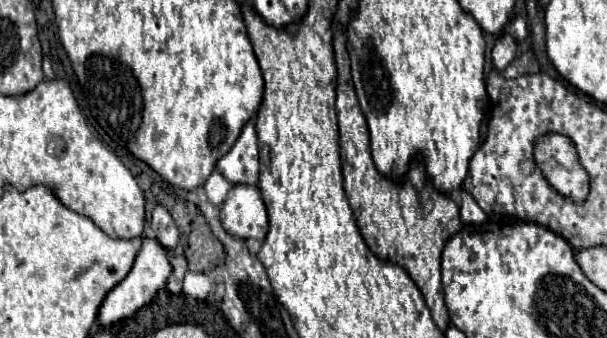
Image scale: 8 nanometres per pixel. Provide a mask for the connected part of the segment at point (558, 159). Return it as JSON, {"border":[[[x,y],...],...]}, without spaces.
{"border":[[[558,132],[538,136],[538,140],[534,140],[534,162],[558,194],[576,204],[586,200],[590,178],[578,160],[578,150],[570,136]]]}

